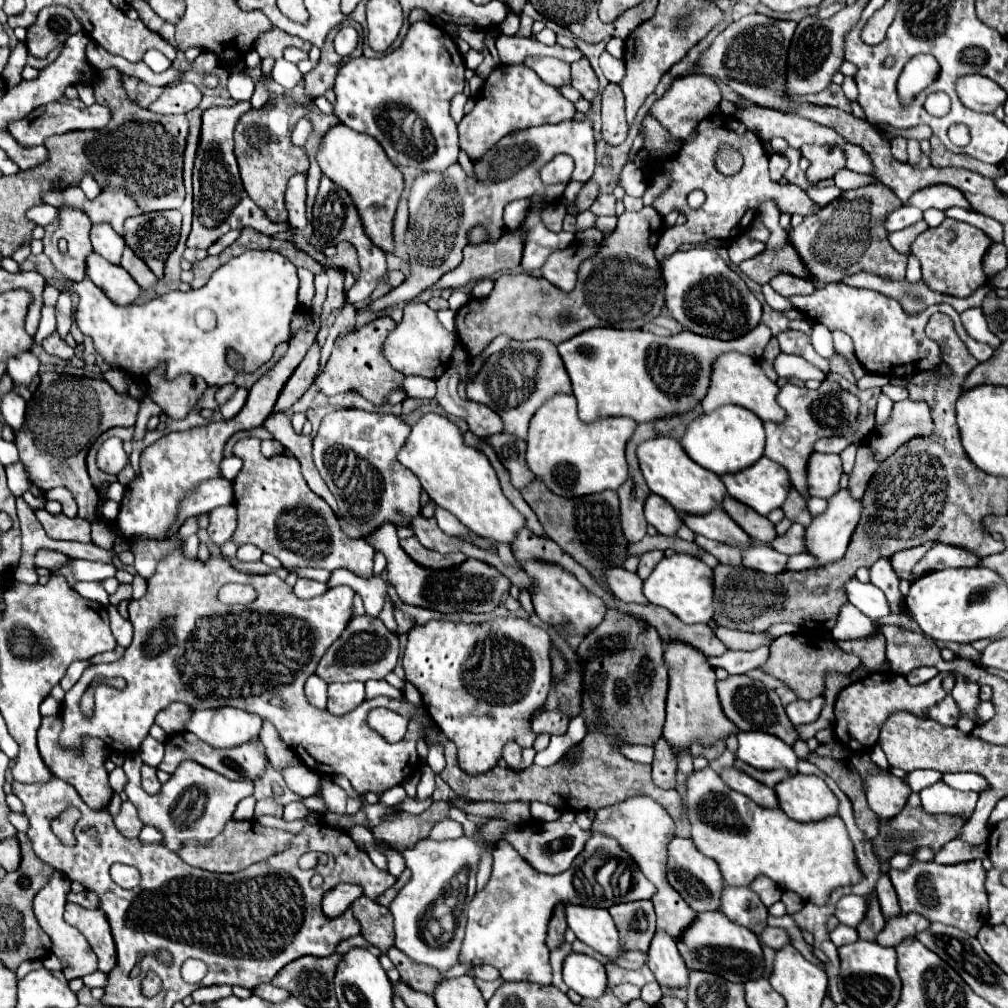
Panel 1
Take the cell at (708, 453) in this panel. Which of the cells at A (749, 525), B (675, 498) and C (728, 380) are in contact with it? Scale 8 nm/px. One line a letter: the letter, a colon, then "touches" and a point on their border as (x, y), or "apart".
A: apart
B: touches (697, 462)
C: touches (739, 406)

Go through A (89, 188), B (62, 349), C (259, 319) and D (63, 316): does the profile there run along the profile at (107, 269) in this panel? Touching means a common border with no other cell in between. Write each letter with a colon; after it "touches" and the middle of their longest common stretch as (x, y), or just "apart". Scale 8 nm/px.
A: apart
B: apart
C: touches (107, 296)
D: apart

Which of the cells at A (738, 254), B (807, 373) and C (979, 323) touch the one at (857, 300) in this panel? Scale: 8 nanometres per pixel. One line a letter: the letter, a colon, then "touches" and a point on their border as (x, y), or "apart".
A: apart
B: apart
C: touches (971, 337)

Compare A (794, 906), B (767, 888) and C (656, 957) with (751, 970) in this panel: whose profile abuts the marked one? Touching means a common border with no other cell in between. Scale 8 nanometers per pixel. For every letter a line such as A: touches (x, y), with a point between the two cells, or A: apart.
A: apart
B: apart
C: touches (681, 956)

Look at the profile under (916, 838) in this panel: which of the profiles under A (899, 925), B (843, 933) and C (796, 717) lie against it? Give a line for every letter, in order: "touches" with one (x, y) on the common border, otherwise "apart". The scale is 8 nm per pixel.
A: apart
B: apart
C: apart

